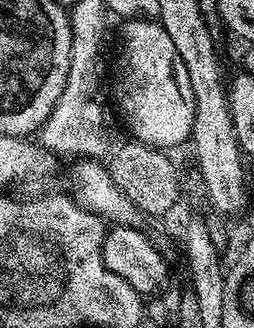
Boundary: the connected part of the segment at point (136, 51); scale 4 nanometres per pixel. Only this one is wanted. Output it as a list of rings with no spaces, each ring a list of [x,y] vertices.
[[[141,16],[123,23],[124,43],[120,46],[120,83],[116,86],[116,102],[132,129],[135,141],[156,149],[171,150],[189,141],[194,124],[194,88],[190,88],[190,76],[186,76],[186,66],[174,48],[174,40],[159,21]]]

